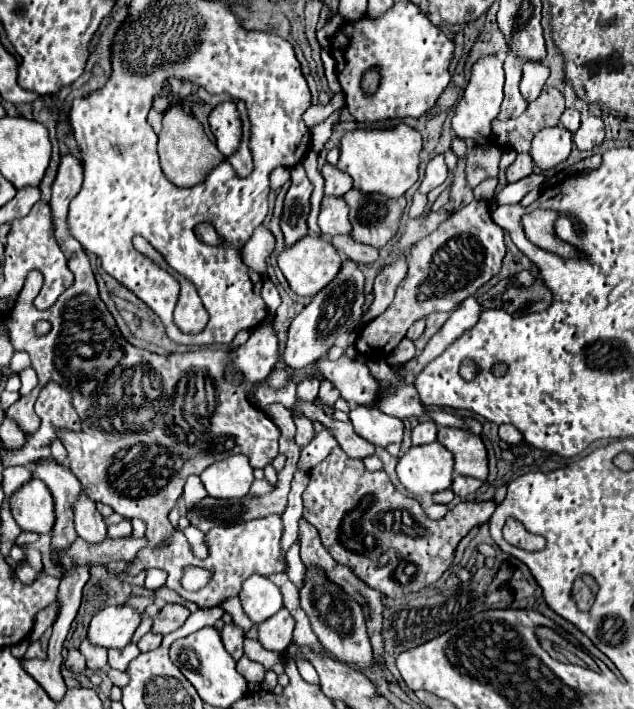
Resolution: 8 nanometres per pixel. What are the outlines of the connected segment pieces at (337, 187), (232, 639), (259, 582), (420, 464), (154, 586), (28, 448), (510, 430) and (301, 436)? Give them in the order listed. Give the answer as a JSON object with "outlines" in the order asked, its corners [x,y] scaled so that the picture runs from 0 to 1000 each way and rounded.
{"outlines":[[[[514,231],[508,237],[508,248],[514,254],[514,262],[511,262],[511,274],[514,276],[543,276],[555,265],[552,248],[543,245],[539,240],[533,240],[524,231]]],[[[356,880],[350,889],[347,889],[347,897],[350,897],[350,906],[356,911],[356,917],[372,928],[379,931],[385,925],[385,889],[375,886],[372,880]]],[[[394,812],[385,821],[379,846],[388,869],[401,880],[423,874],[445,858],[445,838],[438,827],[429,824],[420,812]]],[[[694,623],[650,629],[625,657],[637,688],[656,700],[710,688],[716,677],[716,643]]],[[[237,801],[230,804],[230,829],[233,832],[249,832],[262,824],[262,807],[259,804],[249,804],[249,801]]],[[[79,595],[63,598],[63,604],[41,618],[41,629],[35,635],[19,635],[19,638],[3,638],[6,640],[6,657],[50,657],[63,649],[73,649],[79,643],[79,626],[88,621],[88,604]]],[[[793,598],[787,601],[787,616],[800,625],[798,626],[793,622],[787,623],[787,628],[793,635],[801,633],[803,628],[815,626],[825,619],[823,612],[806,598]]],[[[479,587],[464,590],[464,595],[467,595],[467,626],[470,626],[473,632],[479,632],[479,629],[486,629],[489,621],[495,618],[495,601],[492,601],[492,595],[489,595],[486,590],[479,590]]]]}

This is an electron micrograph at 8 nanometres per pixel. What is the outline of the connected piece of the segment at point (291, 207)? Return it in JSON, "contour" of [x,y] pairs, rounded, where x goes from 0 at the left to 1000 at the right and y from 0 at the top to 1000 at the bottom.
{"contour":[[[470,231],[461,237],[461,262],[448,282],[448,302],[445,302],[445,327],[451,336],[451,347],[464,347],[473,336],[486,330],[486,299],[489,299],[489,274],[492,257],[486,254],[479,234]]]}

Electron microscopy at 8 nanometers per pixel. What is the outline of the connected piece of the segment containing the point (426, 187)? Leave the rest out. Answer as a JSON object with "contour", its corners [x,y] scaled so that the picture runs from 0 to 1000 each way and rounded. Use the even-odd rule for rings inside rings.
{"contour":[[[685,220],[672,234],[669,254],[662,260],[662,271],[675,274],[678,268],[700,260],[703,251],[707,251],[707,237],[703,237],[703,228],[700,228],[700,220]]]}

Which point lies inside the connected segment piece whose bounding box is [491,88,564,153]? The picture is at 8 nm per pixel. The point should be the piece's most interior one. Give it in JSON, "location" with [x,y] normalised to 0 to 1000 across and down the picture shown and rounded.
{"location":[815,188]}

